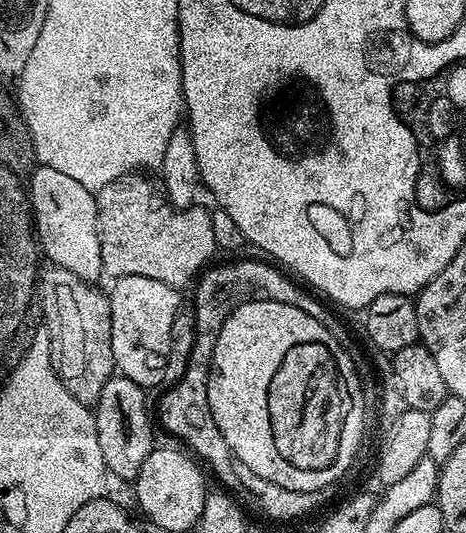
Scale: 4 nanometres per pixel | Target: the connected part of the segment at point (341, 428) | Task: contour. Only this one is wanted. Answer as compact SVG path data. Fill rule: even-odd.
M251 299L232 310L214 345L208 396L214 421L235 458L282 489L331 488L356 459L364 435L366 402L356 364L332 334L302 309L294 309L292 303Z

